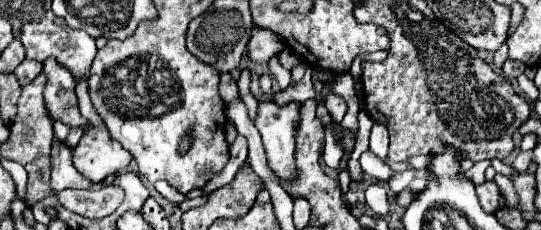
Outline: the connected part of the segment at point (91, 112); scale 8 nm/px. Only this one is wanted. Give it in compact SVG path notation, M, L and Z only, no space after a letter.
M77 81L75 93L77 93L77 99L79 99L81 115L83 115L85 119L91 121L93 129L91 129L89 133L85 133L83 139L79 141L79 145L73 149L73 165L75 165L75 169L77 169L85 179L89 179L89 181L93 181L93 183L103 183L105 177L109 177L109 175L117 175L119 171L123 171L123 169L131 163L133 157L131 157L131 153L127 153L117 141L113 141L113 139L109 137L107 129L103 127L99 115L97 115L95 109L93 109L91 99L89 99L89 93L83 89L83 85L87 85L87 81Z

